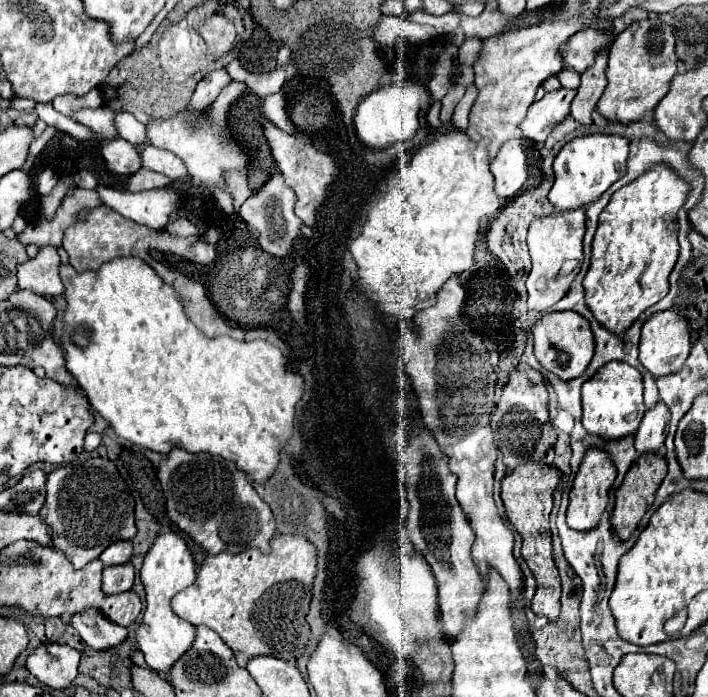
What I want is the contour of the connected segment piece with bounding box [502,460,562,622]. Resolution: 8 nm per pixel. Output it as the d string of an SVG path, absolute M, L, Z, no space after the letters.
M530 460L530 462L514 468L514 472L502 480L502 502L506 508L506 518L516 528L516 532L522 536L522 556L524 556L524 560L526 560L528 568L532 570L536 584L538 584L534 600L532 600L532 612L536 616L546 616L548 622L556 622L558 614L560 614L560 576L558 576L558 568L556 568L554 558L552 558L552 534L550 534L550 524L548 524L548 518L552 512L552 502L554 502L554 492L556 492L558 482L560 482L560 474L562 472L558 468L552 468L546 464L538 466L536 462Z

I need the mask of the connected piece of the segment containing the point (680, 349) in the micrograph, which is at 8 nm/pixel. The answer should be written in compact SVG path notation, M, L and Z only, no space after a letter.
M670 308L670 310L652 314L644 322L642 338L640 338L640 360L654 374L654 378L660 378L660 376L680 370L682 362L690 354L690 348L692 348L692 342L690 342L690 326L688 326L686 314Z

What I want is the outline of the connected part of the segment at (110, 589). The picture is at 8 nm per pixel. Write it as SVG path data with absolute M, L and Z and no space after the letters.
M132 564L108 566L102 570L102 592L106 594L120 594L132 588L134 582L134 568Z

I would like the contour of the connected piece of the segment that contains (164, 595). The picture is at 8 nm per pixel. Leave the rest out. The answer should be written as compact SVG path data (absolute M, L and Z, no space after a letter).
M176 532L160 534L144 558L140 576L146 588L146 612L142 616L142 624L136 634L138 644L148 666L158 674L162 674L164 678L168 678L172 664L176 664L176 660L180 660L182 654L186 654L186 650L192 648L196 634L196 628L190 622L176 616L170 608L170 598L176 592L188 588L196 580L196 566L188 552L186 542Z

